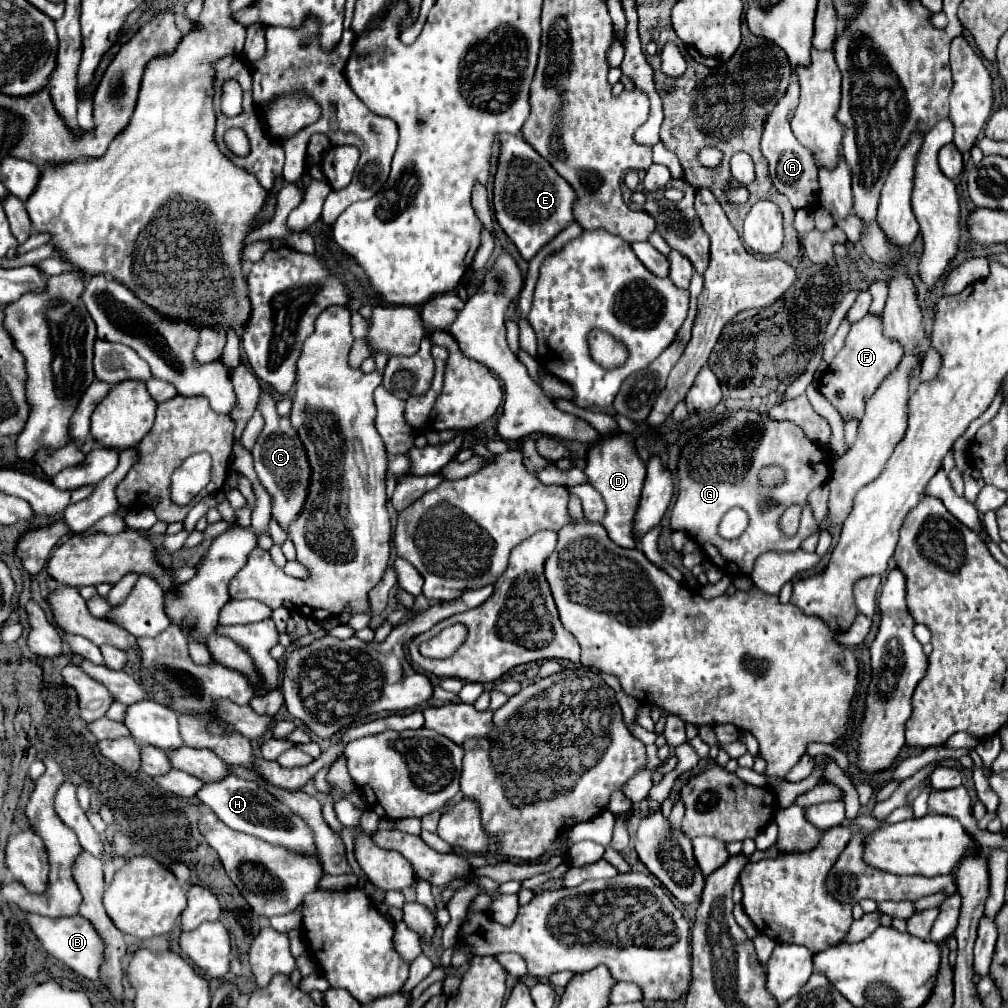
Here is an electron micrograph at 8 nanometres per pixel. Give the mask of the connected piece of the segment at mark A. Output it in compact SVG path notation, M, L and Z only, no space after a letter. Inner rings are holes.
M794 77L790 81L790 89L786 91L782 101L778 101L774 111L766 119L764 135L762 135L762 153L770 163L770 177L774 181L774 187L778 189L778 193L788 197L788 201L792 203L792 207L796 211L798 209L816 209L820 205L820 201L818 201L818 167L816 167L814 153L810 149L806 149L804 145L800 145L790 129L790 119L794 115L794 109L798 107L798 101L800 101L800 87L798 87L798 79Z

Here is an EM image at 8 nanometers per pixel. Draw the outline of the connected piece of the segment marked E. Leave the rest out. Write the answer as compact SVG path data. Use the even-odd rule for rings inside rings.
M500 135L502 149L498 173L494 179L494 211L500 227L516 245L524 261L530 261L544 245L548 245L560 231L574 223L572 207L576 191L562 179L554 167L544 161L520 135Z

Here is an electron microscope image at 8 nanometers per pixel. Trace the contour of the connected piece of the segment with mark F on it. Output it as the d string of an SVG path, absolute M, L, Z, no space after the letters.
M868 313L862 321L852 325L844 347L838 351L838 355L832 359L832 367L820 379L820 393L832 405L836 405L844 417L862 413L874 389L878 389L878 385L886 379L886 375L890 375L894 367L898 367L902 355L904 355L902 345L884 335L882 317Z

